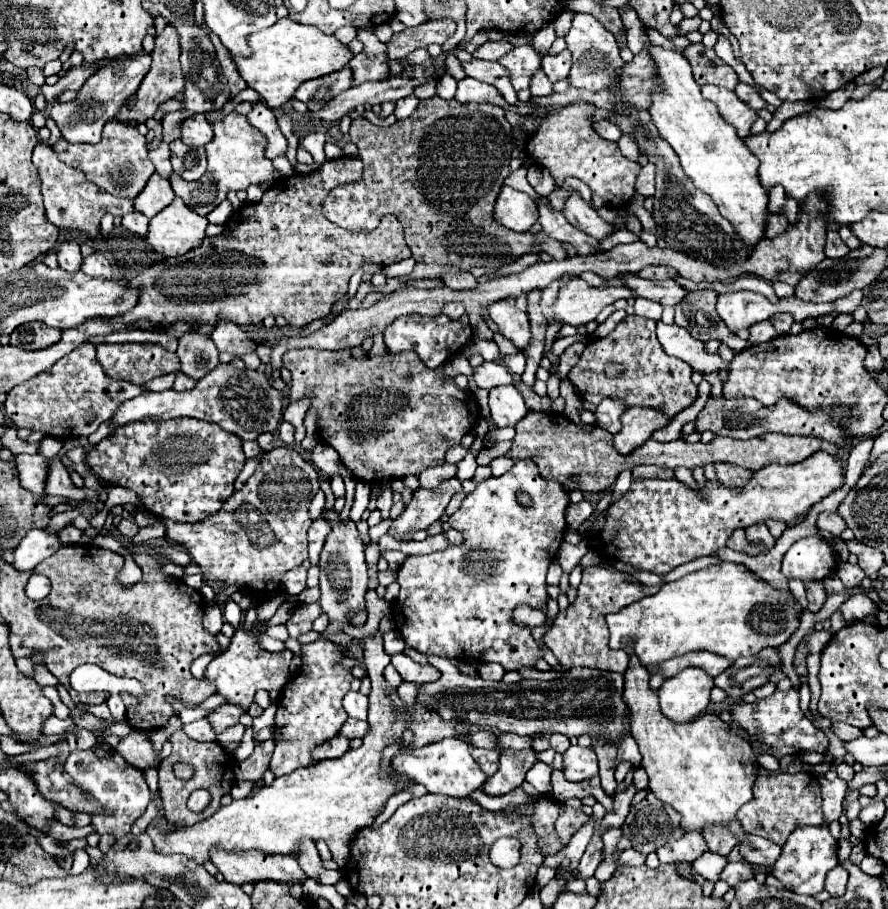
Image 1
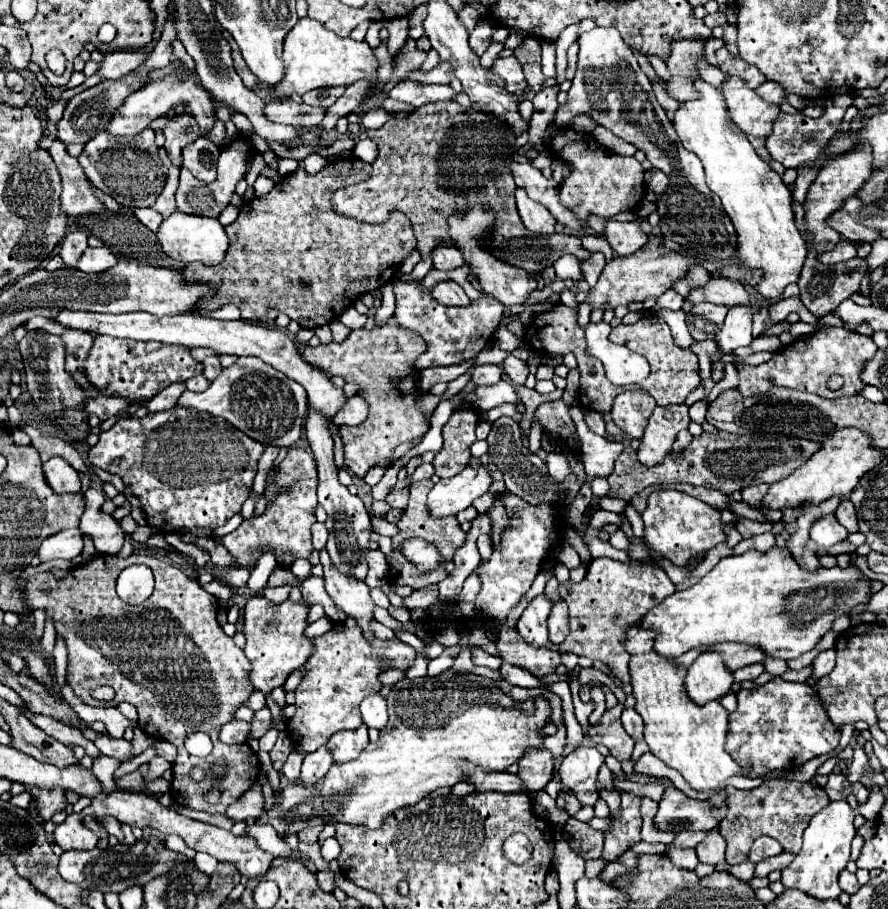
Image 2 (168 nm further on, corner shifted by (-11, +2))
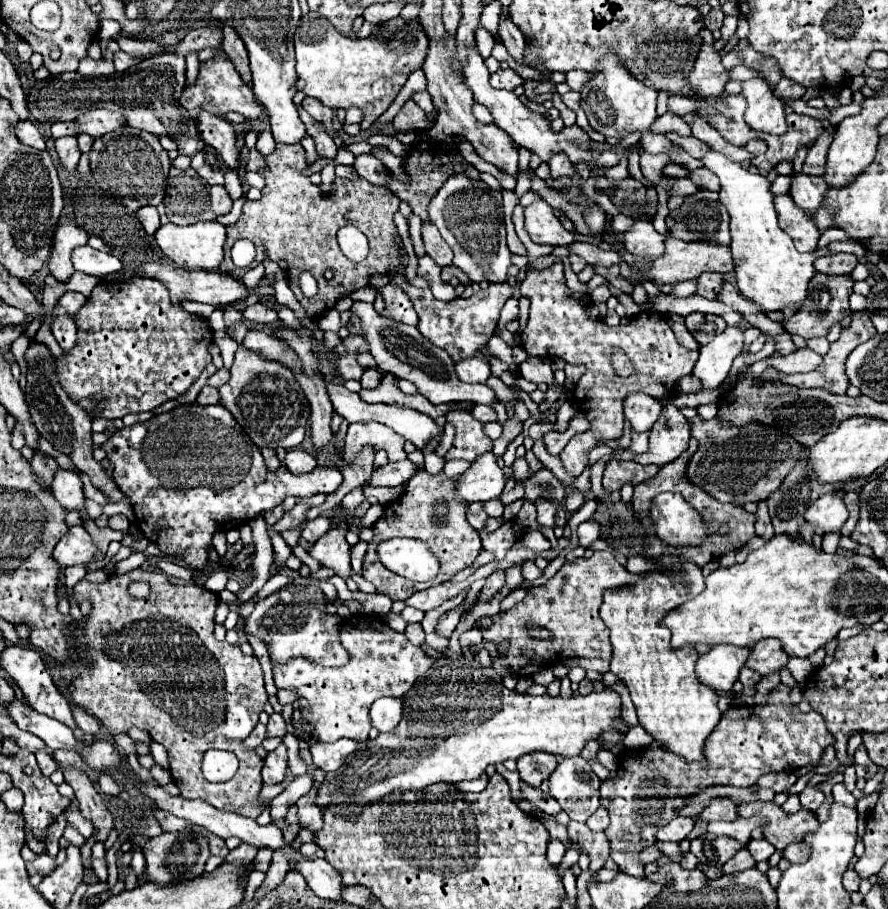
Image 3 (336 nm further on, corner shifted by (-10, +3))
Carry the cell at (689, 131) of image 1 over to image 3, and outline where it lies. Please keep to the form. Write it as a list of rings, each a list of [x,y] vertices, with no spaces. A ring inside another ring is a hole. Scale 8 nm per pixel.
[[[719,151],[705,153],[701,161],[719,177],[721,203],[731,215],[731,253],[737,261],[735,279],[739,293],[761,305],[765,311],[799,311],[807,297],[809,281],[817,273],[813,261],[832,253],[827,248],[816,249],[813,253],[799,253],[795,249],[793,239],[777,225],[773,193],[769,191],[771,183],[763,175],[743,169]]]

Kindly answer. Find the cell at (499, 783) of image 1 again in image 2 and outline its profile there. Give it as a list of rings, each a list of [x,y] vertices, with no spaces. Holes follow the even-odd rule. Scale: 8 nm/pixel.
[[[540,748],[540,750],[530,750],[518,760],[518,778],[524,782],[524,788],[528,792],[538,792],[544,790],[544,786],[552,780],[552,770],[554,770],[554,758],[550,750]]]

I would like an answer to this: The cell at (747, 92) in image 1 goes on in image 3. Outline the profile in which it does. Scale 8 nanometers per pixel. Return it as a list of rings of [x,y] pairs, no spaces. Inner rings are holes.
[[[781,79],[781,81],[775,85],[773,93],[775,93],[779,99],[801,99],[803,93],[805,93],[805,87],[801,87],[799,83],[795,83],[795,81],[791,81],[791,79]]]

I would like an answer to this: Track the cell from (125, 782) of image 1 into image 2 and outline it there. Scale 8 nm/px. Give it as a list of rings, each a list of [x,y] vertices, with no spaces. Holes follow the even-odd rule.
[[[130,772],[130,774],[116,778],[116,786],[126,792],[142,792],[144,790],[144,782],[142,782],[140,772]]]

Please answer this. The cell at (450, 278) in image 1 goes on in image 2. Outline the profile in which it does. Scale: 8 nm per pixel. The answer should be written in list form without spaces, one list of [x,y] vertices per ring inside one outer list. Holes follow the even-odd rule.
[[[450,244],[438,246],[432,254],[432,260],[434,260],[434,268],[446,270],[446,272],[454,270],[454,268],[460,268],[464,264],[462,252],[456,246],[450,246]]]

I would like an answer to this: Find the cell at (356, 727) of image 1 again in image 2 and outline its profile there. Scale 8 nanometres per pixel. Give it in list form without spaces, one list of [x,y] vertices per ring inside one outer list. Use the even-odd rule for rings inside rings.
[[[362,724],[356,730],[340,730],[328,740],[326,746],[332,748],[334,762],[348,762],[368,746],[368,726]]]

